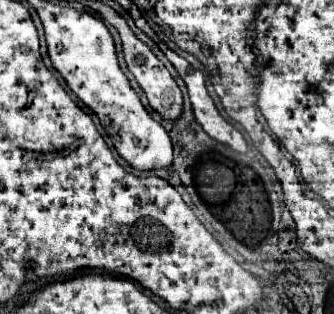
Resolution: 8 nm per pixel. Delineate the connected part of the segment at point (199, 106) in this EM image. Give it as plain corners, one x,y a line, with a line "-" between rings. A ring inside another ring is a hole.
140,17
140,19
136,19
136,25
138,25
138,29
142,29
148,37
152,37
156,43
158,43
158,47
160,47
160,51
168,57
168,61
176,67
176,71
180,73
180,77
184,79
184,83
186,83
186,87
188,87
188,97
190,97
190,103
192,103
192,111
194,111
194,117
196,117
196,121
200,123
200,127
214,139
214,141
218,141
218,143
222,143
222,145
226,145
226,147
230,147
232,151
236,151
236,153
246,153
248,151
248,145
246,145
246,141
244,141
244,137
242,137
242,133
234,127
234,125
230,125
220,113
218,113
218,109
216,109
216,105
214,105
214,101
212,101
212,97
208,95
208,91
206,91
206,85
204,85
204,75
198,71
198,69
192,69
190,67
190,63
184,59
184,57
180,57
178,53
174,53
174,51
170,51
160,39
156,39
156,33
146,25
146,21

